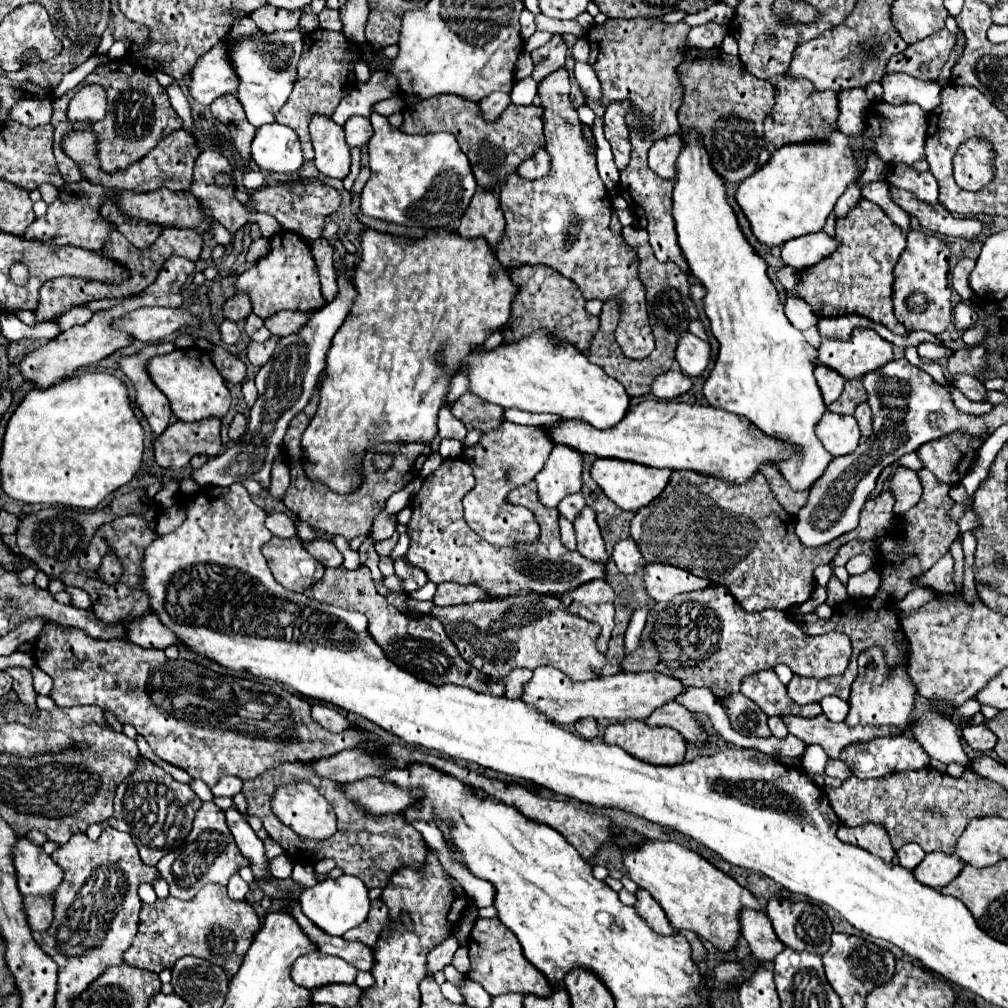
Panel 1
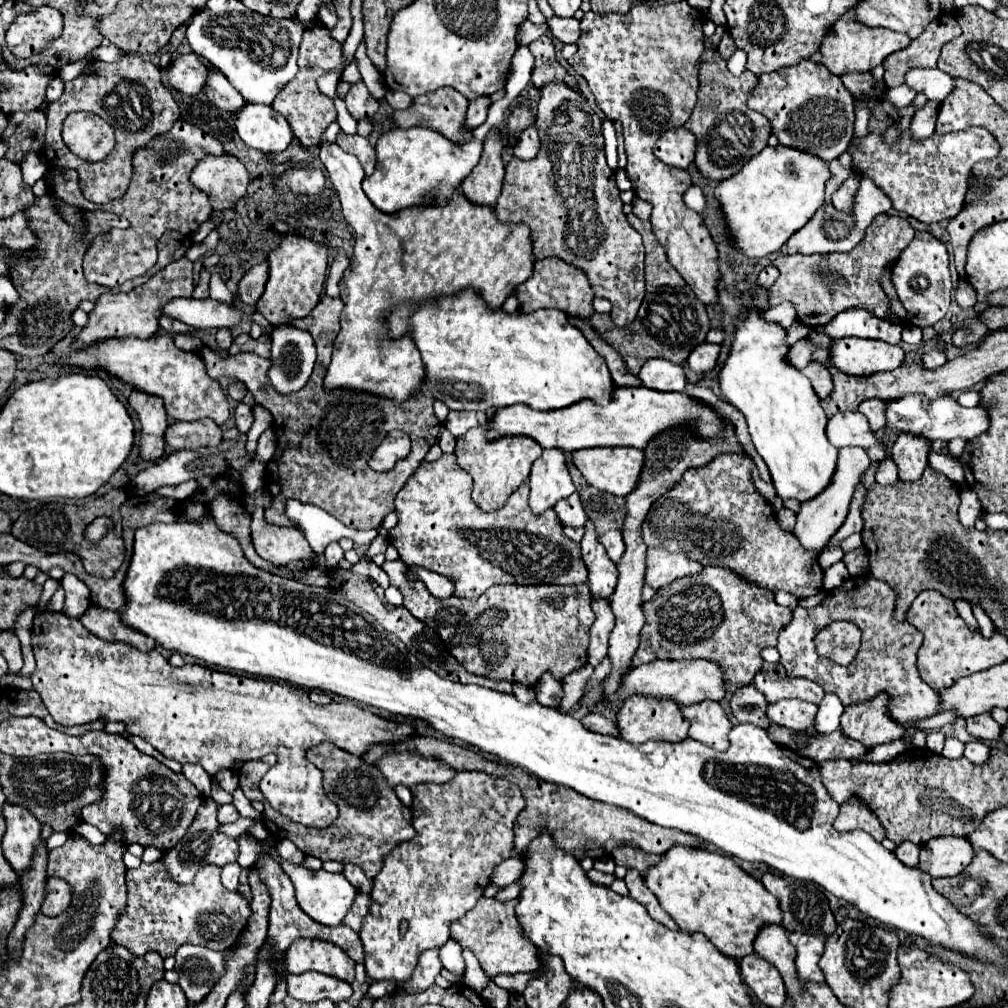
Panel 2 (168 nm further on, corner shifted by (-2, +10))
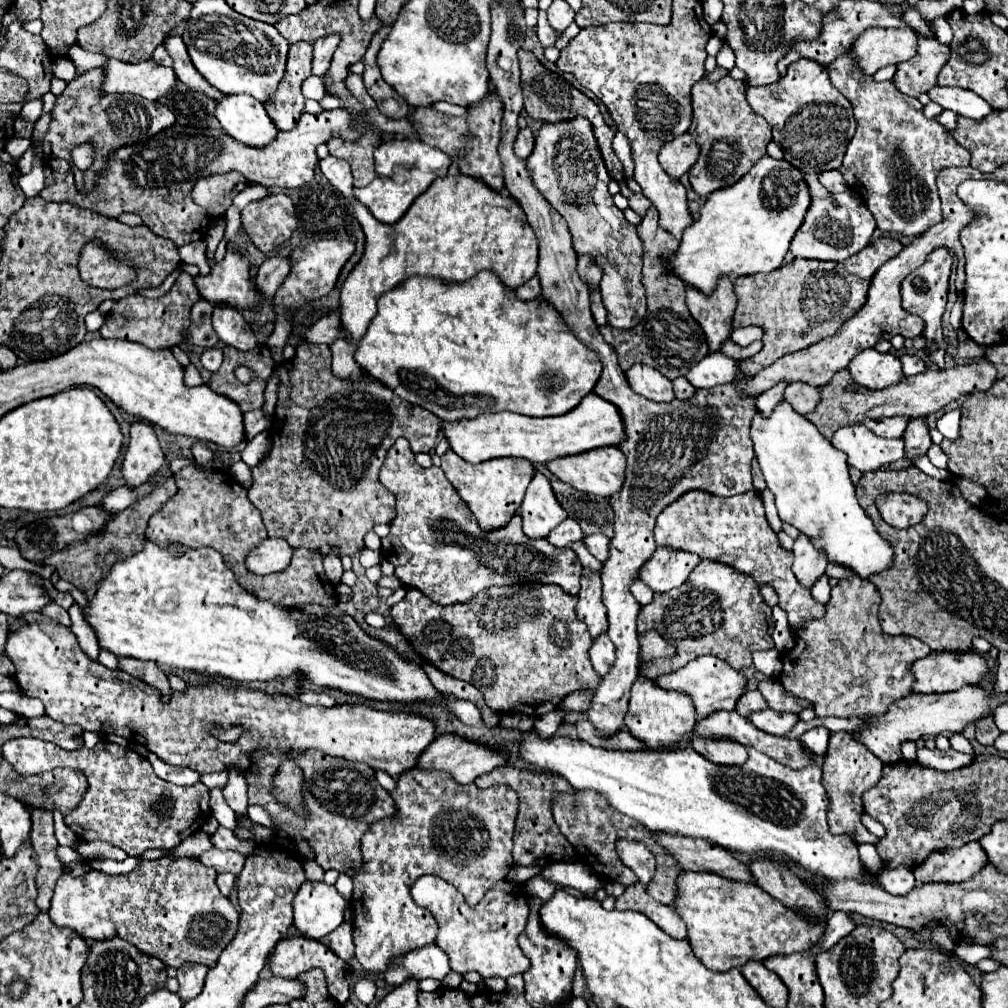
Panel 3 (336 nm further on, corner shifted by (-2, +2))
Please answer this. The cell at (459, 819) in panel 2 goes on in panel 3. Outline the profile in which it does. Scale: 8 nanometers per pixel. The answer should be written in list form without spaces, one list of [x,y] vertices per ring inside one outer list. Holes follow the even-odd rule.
[[[406,770],[396,780],[396,788],[390,792],[396,814],[382,818],[364,832],[362,836],[362,866],[354,880],[352,892],[352,912],[354,912],[354,956],[368,972],[384,972],[390,958],[406,954],[426,944],[434,944],[438,934],[438,924],[434,916],[416,906],[410,896],[412,884],[424,876],[434,874],[452,884],[470,906],[480,902],[490,886],[498,880],[504,880],[512,870],[512,834],[518,814],[516,792],[508,786],[490,786],[486,790],[476,788],[474,784],[458,784],[448,772],[442,770]],[[452,858],[470,858],[466,864],[454,864]]]

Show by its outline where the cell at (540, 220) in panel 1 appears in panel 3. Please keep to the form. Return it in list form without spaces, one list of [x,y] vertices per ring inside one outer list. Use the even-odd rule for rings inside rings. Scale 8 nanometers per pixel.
[[[574,118],[572,122],[542,124],[534,152],[528,158],[528,170],[540,194],[566,218],[576,254],[592,256],[594,262],[602,266],[604,276],[600,292],[608,310],[608,324],[622,330],[634,328],[646,317],[645,288],[640,282],[644,256],[642,240],[636,226],[628,224],[608,194],[610,176],[600,158],[590,122],[586,118]]]

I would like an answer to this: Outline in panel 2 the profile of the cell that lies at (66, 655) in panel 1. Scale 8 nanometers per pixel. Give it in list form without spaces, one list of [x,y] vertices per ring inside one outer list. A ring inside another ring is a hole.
[[[44,612],[34,618],[32,648],[36,656],[36,670],[32,674],[34,690],[40,694],[42,702],[58,724],[76,726],[92,722],[98,716],[108,718],[108,722],[122,720],[130,734],[150,742],[166,758],[178,760],[180,764],[200,764],[210,776],[226,768],[238,770],[244,762],[258,760],[272,752],[278,756],[278,764],[264,774],[260,790],[276,812],[308,828],[328,828],[338,816],[338,806],[324,792],[322,772],[314,770],[314,766],[306,760],[306,750],[310,746],[334,742],[342,750],[362,756],[372,744],[396,742],[414,734],[414,728],[408,722],[398,724],[384,720],[348,700],[330,702],[326,706],[314,704],[304,688],[296,688],[286,682],[254,680],[210,670],[198,664],[176,668],[160,654],[158,646],[154,646],[150,652],[142,652],[126,642],[100,640],[92,636],[76,618],[68,618],[64,612]]]

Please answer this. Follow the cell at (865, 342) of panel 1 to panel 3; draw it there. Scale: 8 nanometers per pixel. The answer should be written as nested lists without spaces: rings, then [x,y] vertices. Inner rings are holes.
[[[874,348],[860,352],[848,366],[852,378],[866,388],[888,388],[902,380],[902,366],[898,356],[880,354]]]

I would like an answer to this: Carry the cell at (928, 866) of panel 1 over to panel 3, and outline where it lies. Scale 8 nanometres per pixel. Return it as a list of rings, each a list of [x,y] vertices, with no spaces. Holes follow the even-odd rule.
[[[968,842],[962,848],[936,852],[926,858],[916,870],[916,884],[926,882],[964,882],[986,866],[988,858],[980,842]]]

